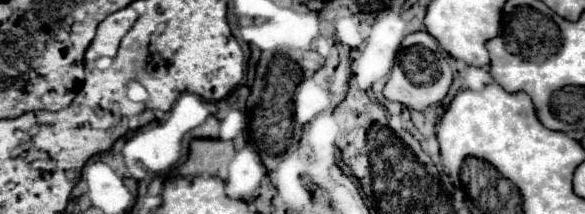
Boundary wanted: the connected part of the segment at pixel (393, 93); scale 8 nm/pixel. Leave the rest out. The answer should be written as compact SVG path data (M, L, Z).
M415 32L403 40L401 50L397 54L397 62L393 66L393 74L385 84L383 94L391 102L399 102L411 110L425 112L425 108L441 104L445 100L451 84L453 84L453 70L447 64L447 56L441 50L439 42L431 38L431 34L427 32Z

